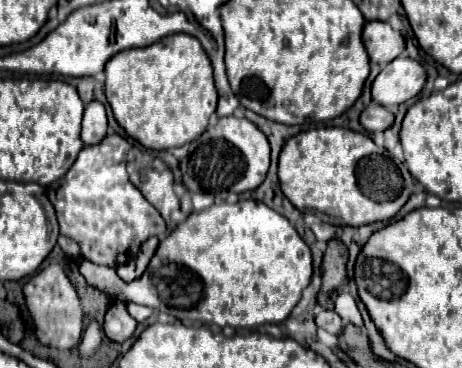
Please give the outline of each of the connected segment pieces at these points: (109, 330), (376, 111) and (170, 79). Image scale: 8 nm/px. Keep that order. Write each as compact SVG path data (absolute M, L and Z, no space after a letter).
M116 302L108 308L104 318L104 334L114 342L126 342L132 338L138 322L128 314L124 302Z
M372 102L360 116L360 122L366 130L376 132L376 130L388 130L394 124L394 112L390 112L388 108Z
M172 34L152 46L112 56L106 64L106 98L126 134L152 150L194 142L218 106L212 62L200 40L190 34Z

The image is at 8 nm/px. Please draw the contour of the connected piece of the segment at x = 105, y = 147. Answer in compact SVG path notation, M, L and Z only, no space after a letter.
M108 134L102 142L84 146L66 176L48 186L48 198L56 208L60 234L78 240L84 258L112 268L132 260L144 240L166 230L160 212L128 180L128 150L130 144L124 136Z

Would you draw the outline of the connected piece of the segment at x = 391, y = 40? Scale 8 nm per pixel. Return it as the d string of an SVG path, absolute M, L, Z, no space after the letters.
M366 22L364 44L368 50L370 69L371 65L378 65L382 70L406 50L404 36L388 22Z

